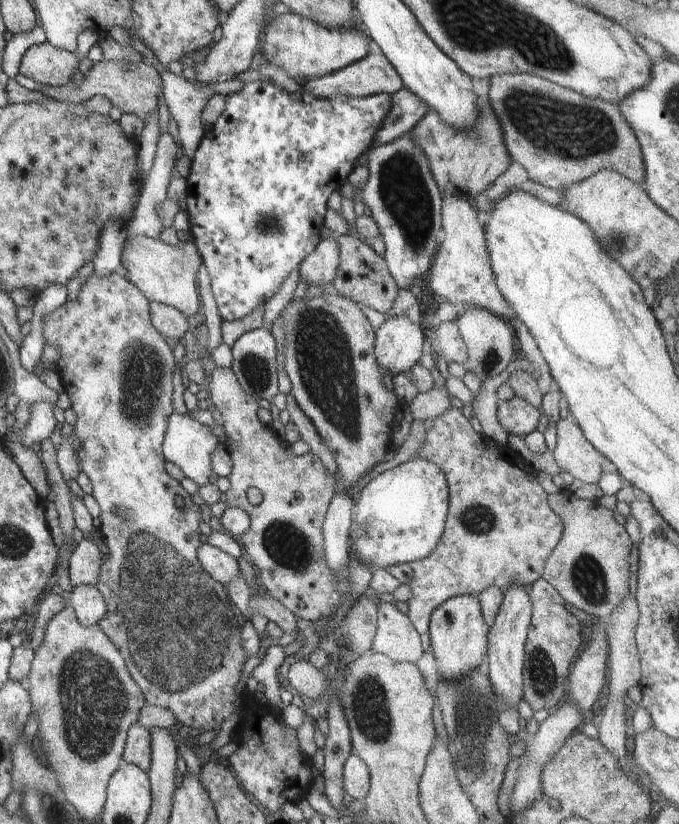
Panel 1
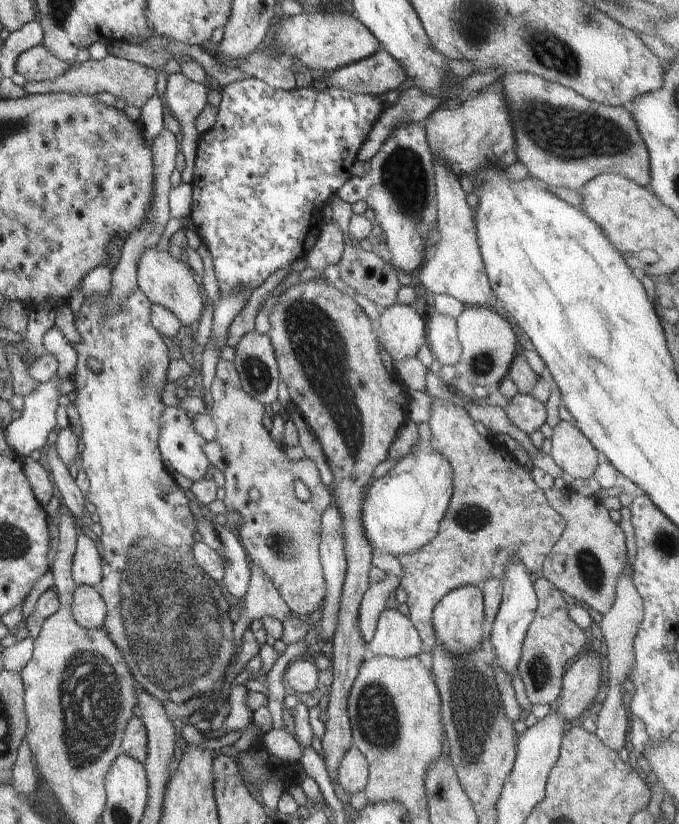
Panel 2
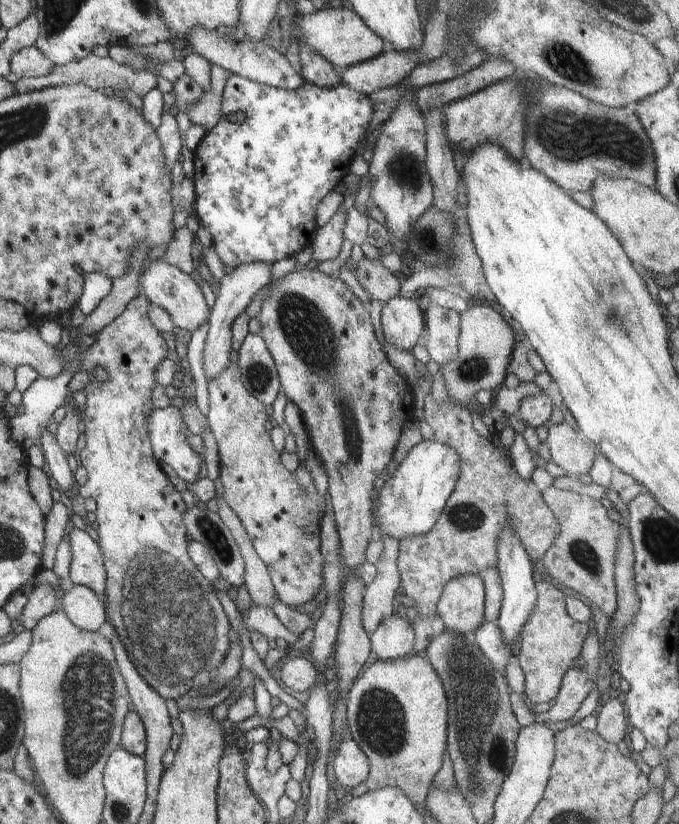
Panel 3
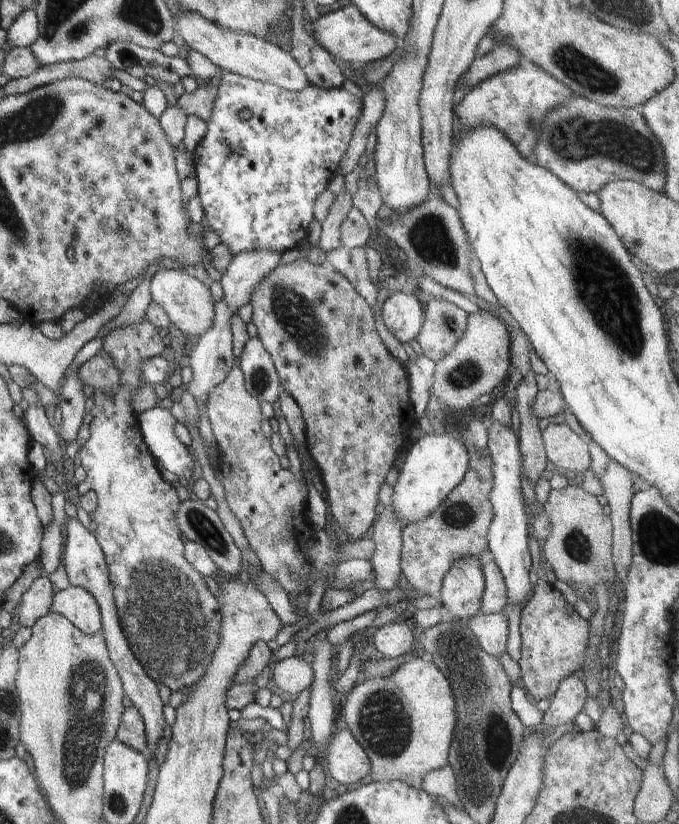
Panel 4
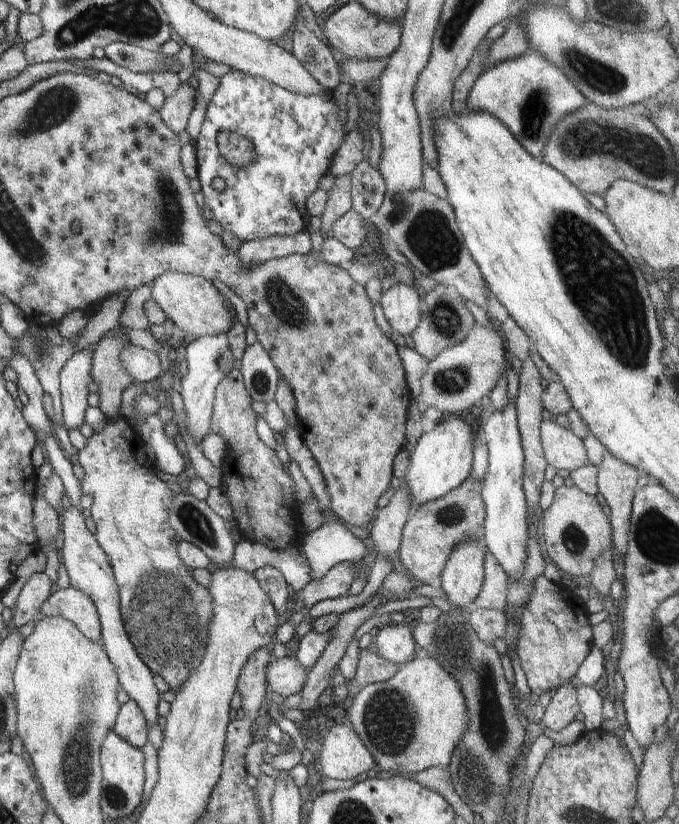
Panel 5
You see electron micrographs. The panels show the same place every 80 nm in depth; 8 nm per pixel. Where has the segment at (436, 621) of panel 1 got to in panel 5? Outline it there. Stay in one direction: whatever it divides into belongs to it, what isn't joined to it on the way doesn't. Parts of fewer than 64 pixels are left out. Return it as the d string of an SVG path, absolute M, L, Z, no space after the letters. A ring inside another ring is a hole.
M465 541L449 556L438 585L456 609L466 609L480 594L483 585L483 554L478 541Z

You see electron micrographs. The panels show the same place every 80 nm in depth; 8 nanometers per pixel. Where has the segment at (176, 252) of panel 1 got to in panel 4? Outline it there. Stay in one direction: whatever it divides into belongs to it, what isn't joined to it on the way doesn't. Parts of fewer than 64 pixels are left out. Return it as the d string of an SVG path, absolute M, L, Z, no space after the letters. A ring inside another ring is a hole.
M156 269L149 284L151 299L163 308L171 322L192 338L203 335L214 320L215 302L208 286L178 269Z

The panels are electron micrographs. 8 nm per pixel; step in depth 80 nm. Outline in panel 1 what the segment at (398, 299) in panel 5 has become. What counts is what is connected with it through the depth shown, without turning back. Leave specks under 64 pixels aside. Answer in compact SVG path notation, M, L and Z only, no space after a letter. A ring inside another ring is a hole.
M408 316L388 318L375 330L375 357L382 371L406 374L422 356L425 336L421 326Z

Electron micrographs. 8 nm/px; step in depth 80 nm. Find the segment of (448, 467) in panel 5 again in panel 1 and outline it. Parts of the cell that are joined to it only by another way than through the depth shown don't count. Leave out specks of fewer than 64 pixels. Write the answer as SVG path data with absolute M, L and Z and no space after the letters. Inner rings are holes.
M415 457L383 474L372 475L372 480L366 484L360 496L355 497L348 536L349 556L373 568L407 564L430 556L444 532L449 508L448 482L442 468Z

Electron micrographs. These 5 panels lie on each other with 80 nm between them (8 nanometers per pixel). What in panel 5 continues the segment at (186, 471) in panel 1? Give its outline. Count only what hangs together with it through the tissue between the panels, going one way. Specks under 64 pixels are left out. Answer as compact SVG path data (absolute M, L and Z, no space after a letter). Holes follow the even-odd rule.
M152 413L144 418L144 422L149 429L148 443L154 450L155 458L154 466L161 468L163 472L168 474L182 474L186 470L186 460L182 453L178 451L174 438L168 437L164 432L164 422L157 413Z

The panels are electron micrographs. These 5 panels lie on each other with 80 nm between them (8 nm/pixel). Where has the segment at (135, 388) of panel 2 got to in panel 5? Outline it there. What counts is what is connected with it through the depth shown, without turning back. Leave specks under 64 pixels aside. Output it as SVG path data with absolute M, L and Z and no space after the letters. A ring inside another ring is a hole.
M108 415L102 430L93 432L85 446L78 451L78 464L85 470L81 480L83 494L91 494L94 500L89 514L96 524L93 534L100 548L109 556L116 584L119 588L119 607L128 638L140 660L177 690L201 663L207 641L209 624L213 615L213 602L209 590L192 577L191 568L182 562L178 554L179 539L169 523L169 504L175 496L168 485L154 472L144 450L146 438L120 415Z

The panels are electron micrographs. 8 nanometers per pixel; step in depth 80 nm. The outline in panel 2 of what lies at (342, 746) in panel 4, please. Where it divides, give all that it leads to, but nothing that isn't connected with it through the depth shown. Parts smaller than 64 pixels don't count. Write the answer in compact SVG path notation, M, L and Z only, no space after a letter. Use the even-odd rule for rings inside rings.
M351 745L348 752L342 756L336 778L342 788L350 793L365 790L369 769L366 758L358 748Z

